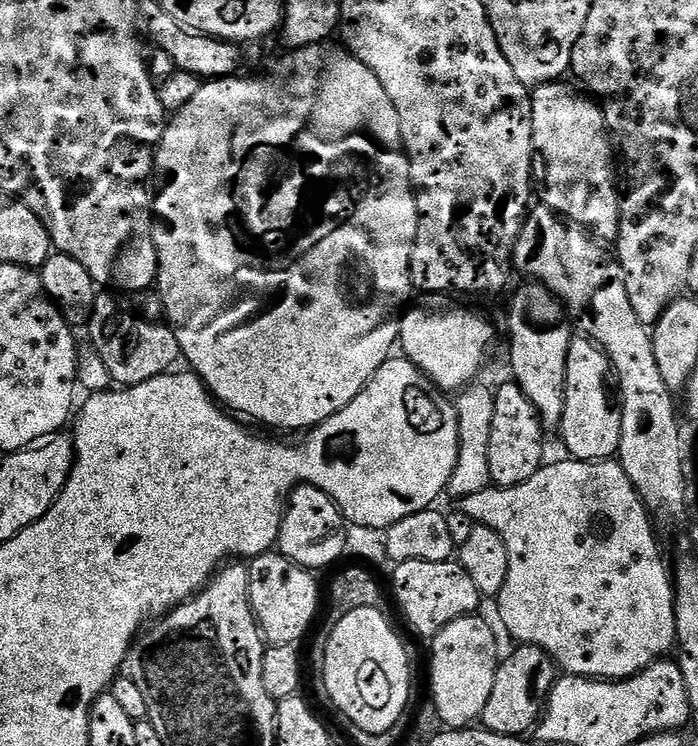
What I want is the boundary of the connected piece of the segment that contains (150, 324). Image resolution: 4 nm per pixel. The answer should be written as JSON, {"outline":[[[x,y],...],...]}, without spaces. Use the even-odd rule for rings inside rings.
{"outline":[[[156,294],[97,295],[92,318],[86,325],[87,339],[98,350],[106,370],[120,386],[141,384],[173,371],[182,357],[178,338],[164,315],[164,305]],[[152,295],[152,296],[148,296]]]}

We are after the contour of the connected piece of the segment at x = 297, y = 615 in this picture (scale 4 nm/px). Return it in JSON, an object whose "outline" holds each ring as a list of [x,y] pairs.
{"outline":[[[279,550],[263,552],[261,556],[253,556],[250,560],[248,577],[250,578],[250,594],[248,601],[269,645],[299,645],[300,639],[308,632],[312,619],[316,616],[316,607],[322,604],[322,588],[316,585],[311,571],[286,558]]]}

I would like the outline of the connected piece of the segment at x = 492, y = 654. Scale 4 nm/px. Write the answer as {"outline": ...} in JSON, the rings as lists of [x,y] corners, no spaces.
{"outline":[[[480,614],[463,616],[450,622],[435,636],[432,644],[432,696],[430,703],[438,710],[441,725],[467,728],[475,725],[486,710],[490,690],[494,690],[494,674],[502,659],[496,645],[496,632]]]}

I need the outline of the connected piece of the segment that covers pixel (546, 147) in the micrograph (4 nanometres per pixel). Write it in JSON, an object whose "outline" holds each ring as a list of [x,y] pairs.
{"outline":[[[568,82],[540,84],[531,89],[532,167],[535,175],[544,179],[542,204],[595,239],[612,242],[620,235],[622,203],[622,192],[616,189],[614,141],[604,121],[603,107],[564,83]]]}

